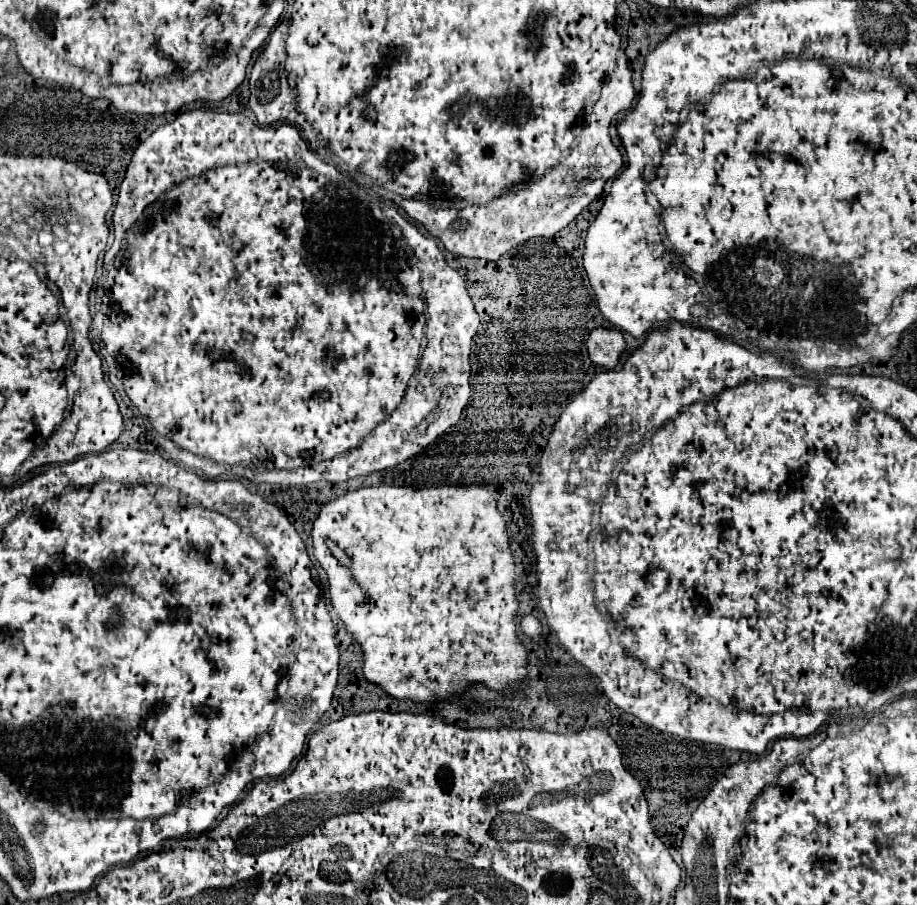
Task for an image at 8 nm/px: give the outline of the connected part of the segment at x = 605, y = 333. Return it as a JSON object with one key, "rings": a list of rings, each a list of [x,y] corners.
{"rings":[[[594,328],[586,340],[590,360],[596,366],[602,366],[606,370],[612,370],[618,366],[620,354],[626,348],[626,342],[622,338],[622,332],[616,328]]]}

